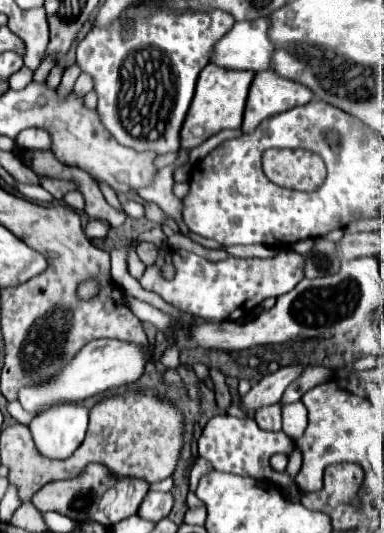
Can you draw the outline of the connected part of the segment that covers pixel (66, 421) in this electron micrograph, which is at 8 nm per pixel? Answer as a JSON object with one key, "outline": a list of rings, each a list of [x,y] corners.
{"outline":[[[81,404],[53,406],[29,424],[35,448],[49,460],[69,458],[83,442],[89,410]]]}

